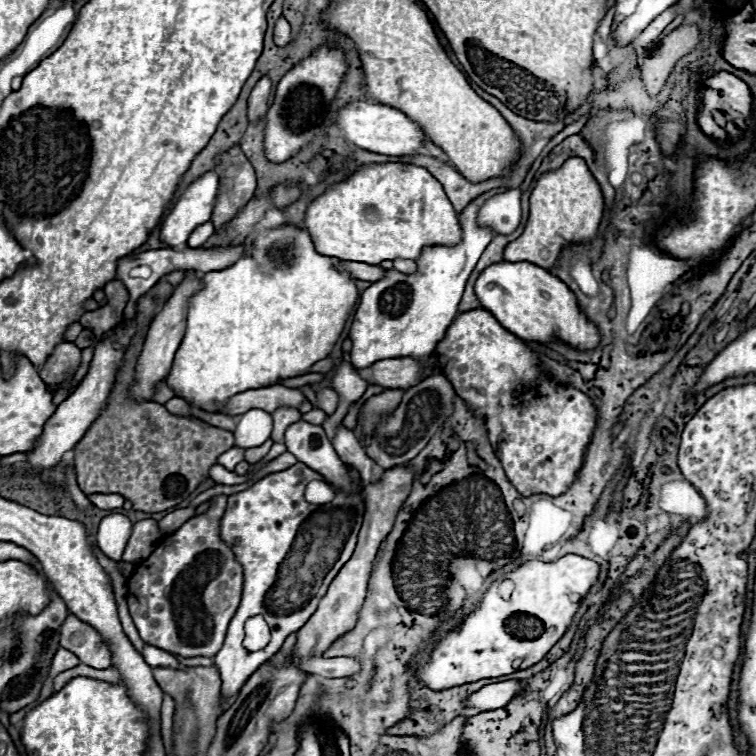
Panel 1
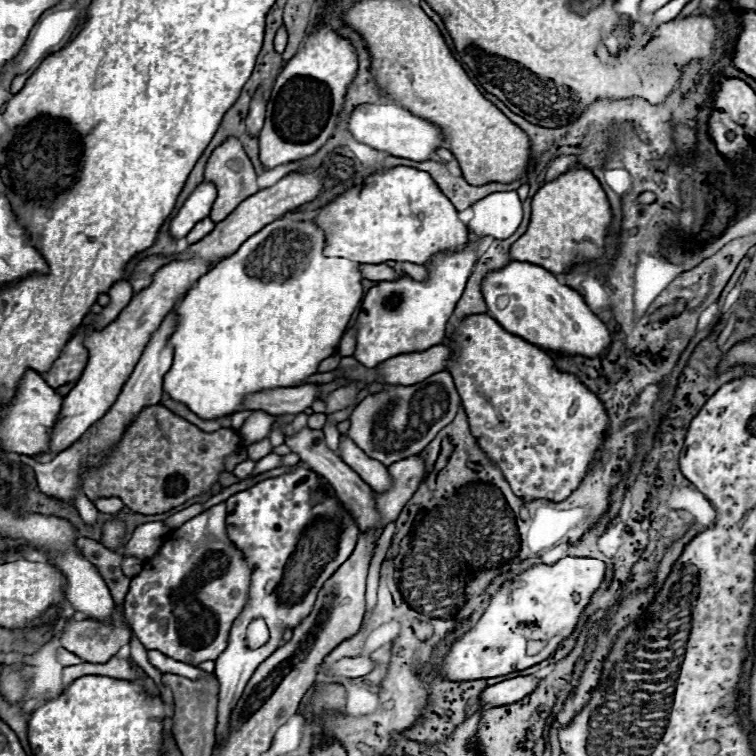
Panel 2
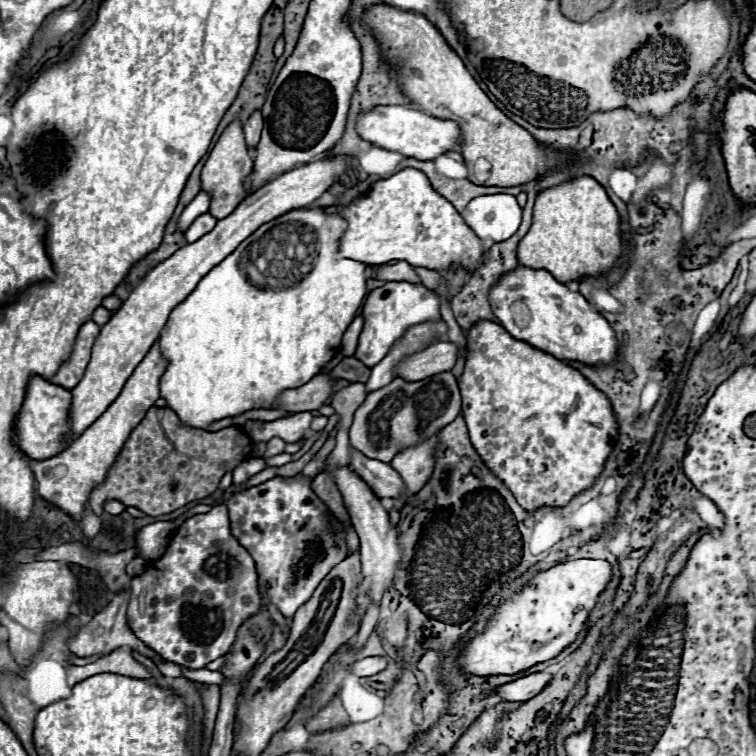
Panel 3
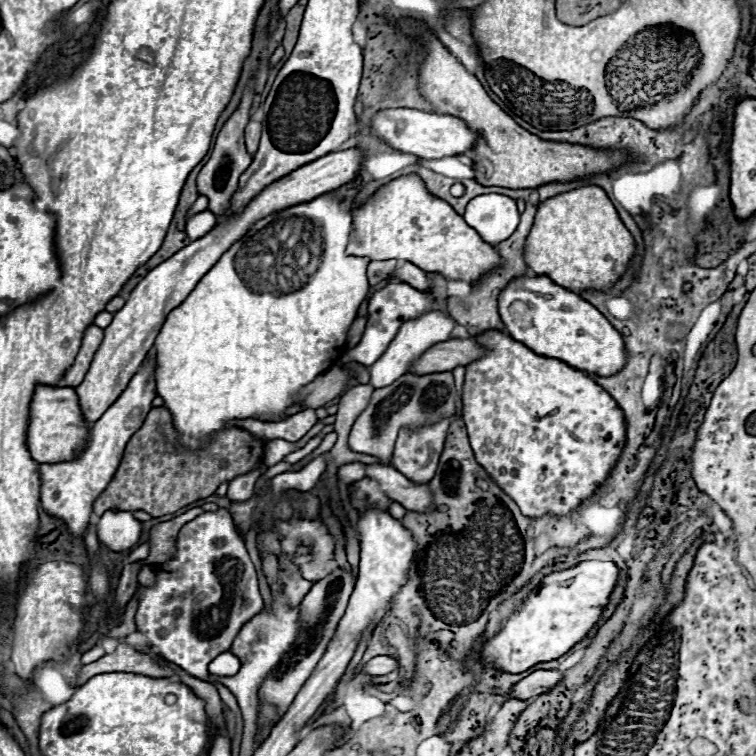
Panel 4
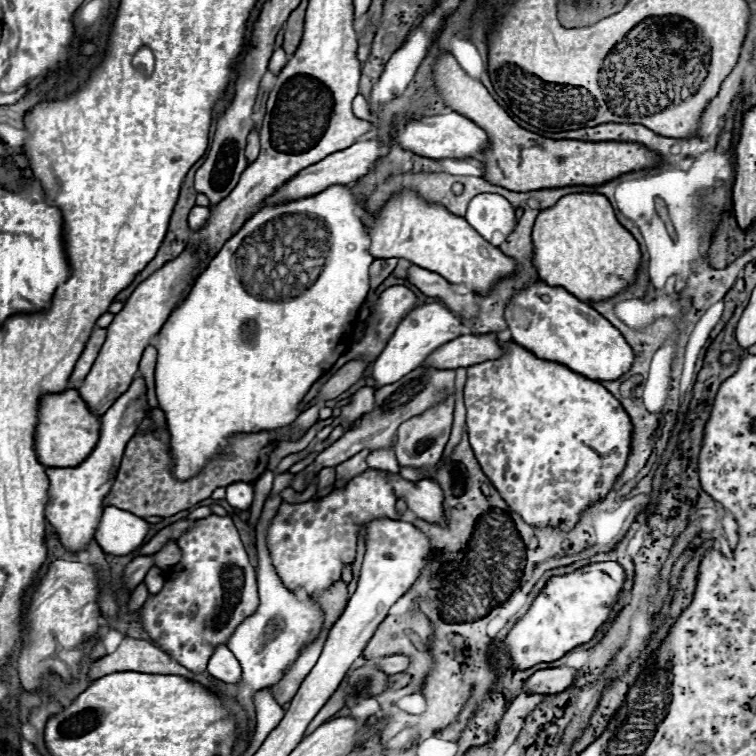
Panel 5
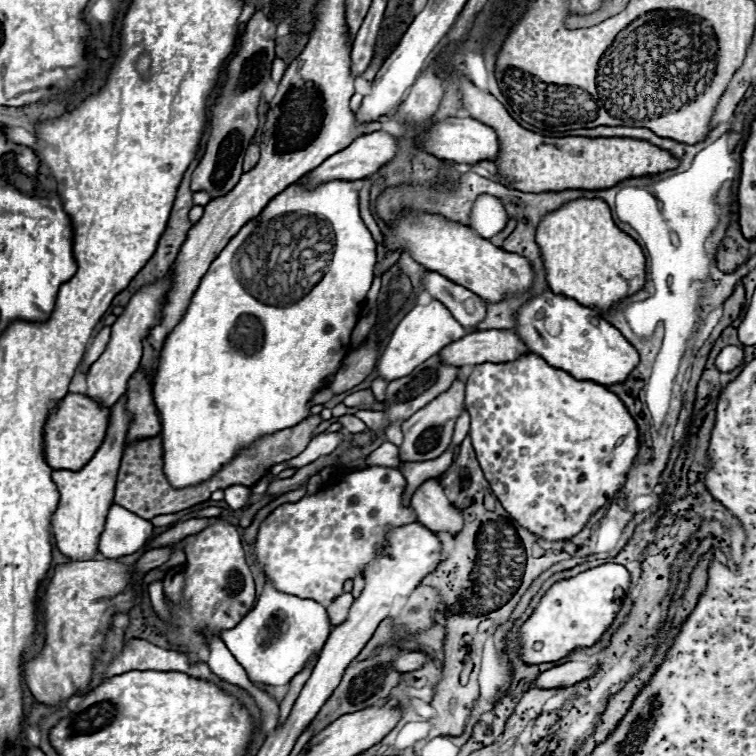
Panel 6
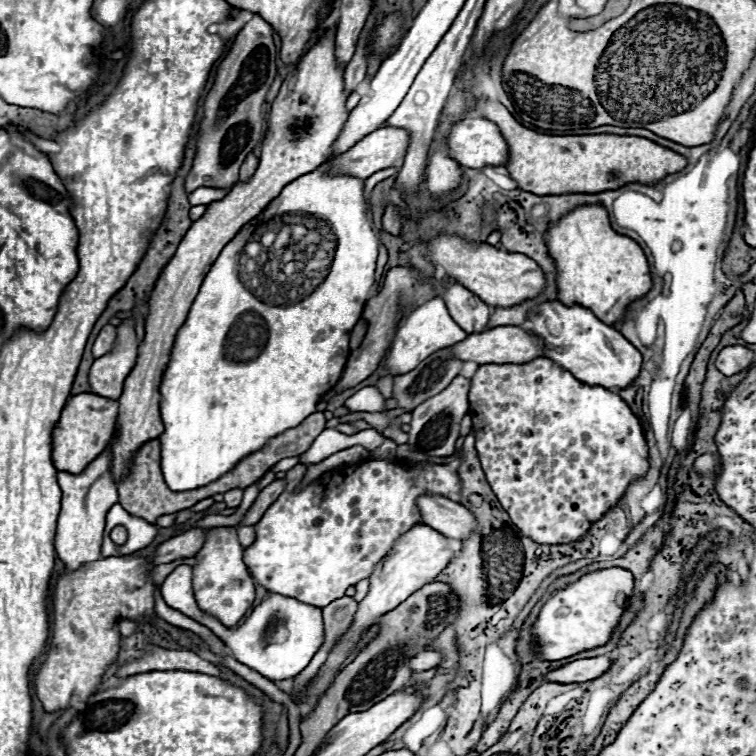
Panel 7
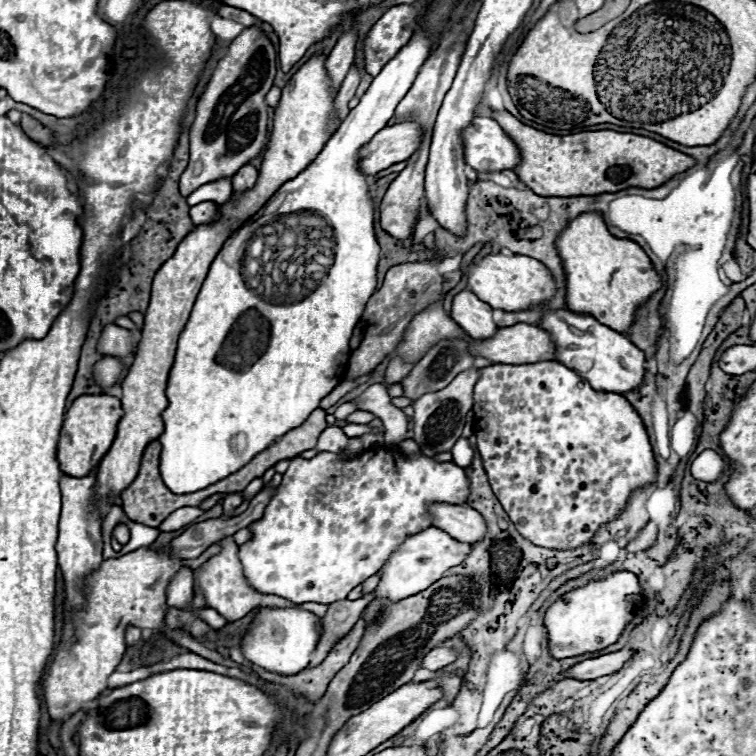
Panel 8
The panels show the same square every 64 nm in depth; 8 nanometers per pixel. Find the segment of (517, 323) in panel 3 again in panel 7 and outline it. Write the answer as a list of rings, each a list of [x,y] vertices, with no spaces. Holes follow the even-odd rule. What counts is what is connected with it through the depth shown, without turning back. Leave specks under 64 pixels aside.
[[[544,302],[530,314],[528,328],[536,336],[544,338],[546,358],[572,372],[584,384],[624,390],[642,370],[642,354],[616,328],[600,322],[586,308],[566,306],[562,302]]]

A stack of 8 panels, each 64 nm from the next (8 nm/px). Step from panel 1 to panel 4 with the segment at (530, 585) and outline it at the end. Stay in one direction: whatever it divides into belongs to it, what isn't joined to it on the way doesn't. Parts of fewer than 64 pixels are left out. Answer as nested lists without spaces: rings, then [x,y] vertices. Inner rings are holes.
[[[590,560],[590,562],[580,562],[574,568],[562,570],[562,572],[552,572],[542,580],[542,586],[536,594],[530,594],[528,600],[524,602],[522,610],[516,612],[514,616],[508,618],[508,622],[504,624],[504,628],[490,640],[486,640],[480,648],[480,662],[484,666],[494,666],[500,668],[504,672],[510,674],[520,674],[528,668],[532,668],[538,662],[550,662],[560,658],[562,654],[566,654],[574,644],[578,644],[580,640],[588,638],[590,630],[600,622],[604,606],[610,600],[612,590],[618,584],[618,566],[614,562],[598,562],[598,560]]]

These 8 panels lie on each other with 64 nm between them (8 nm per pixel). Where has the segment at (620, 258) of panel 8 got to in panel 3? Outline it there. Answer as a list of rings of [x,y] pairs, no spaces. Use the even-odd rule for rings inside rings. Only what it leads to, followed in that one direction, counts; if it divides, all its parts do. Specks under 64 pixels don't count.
[[[580,176],[538,194],[536,204],[534,204],[532,228],[518,244],[518,260],[528,268],[548,270],[558,282],[568,284],[568,282],[582,280],[588,276],[608,274],[624,256],[626,246],[628,246],[626,238],[620,230],[620,216],[616,212],[616,206],[610,202],[606,190],[590,176]]]

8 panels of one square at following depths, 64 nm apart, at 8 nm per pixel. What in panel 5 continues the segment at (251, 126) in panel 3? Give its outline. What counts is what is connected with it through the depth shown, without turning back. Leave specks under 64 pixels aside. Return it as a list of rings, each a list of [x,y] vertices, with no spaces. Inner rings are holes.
[[[252,130],[250,136],[248,136],[248,146],[246,146],[246,160],[248,164],[252,164],[258,156],[258,150],[260,150],[260,144],[258,144],[258,132]]]

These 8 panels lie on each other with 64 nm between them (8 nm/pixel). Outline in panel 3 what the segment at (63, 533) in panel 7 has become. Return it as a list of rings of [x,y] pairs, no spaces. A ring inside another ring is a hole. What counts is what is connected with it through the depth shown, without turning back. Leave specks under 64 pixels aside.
[[[158,342],[150,348],[146,358],[136,366],[134,374],[124,384],[120,396],[112,402],[112,406],[90,426],[84,430],[82,436],[78,436],[64,452],[50,460],[32,460],[32,470],[38,482],[38,494],[42,500],[52,504],[54,508],[60,508],[68,516],[74,518],[74,522],[80,522],[84,518],[84,510],[88,506],[88,496],[92,488],[98,488],[112,464],[116,462],[116,456],[120,454],[120,448],[128,440],[130,432],[142,422],[148,408],[154,406],[154,402],[160,398],[158,380],[166,370],[166,360],[160,354]]]

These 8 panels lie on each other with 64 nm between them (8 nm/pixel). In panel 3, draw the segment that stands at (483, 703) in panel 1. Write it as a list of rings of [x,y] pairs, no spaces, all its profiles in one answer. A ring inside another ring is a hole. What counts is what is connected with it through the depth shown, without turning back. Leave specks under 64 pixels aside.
[[[534,672],[496,688],[496,696],[504,702],[526,702],[536,694],[540,694],[550,684],[550,680],[552,680],[552,674]]]

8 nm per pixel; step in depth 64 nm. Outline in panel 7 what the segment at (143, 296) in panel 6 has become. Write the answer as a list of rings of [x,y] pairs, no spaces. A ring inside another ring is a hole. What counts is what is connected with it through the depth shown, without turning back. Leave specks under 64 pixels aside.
[[[126,318],[126,324],[118,326],[118,340],[112,352],[96,358],[90,368],[92,394],[118,400],[126,376],[136,364],[138,342],[134,334],[134,320]]]

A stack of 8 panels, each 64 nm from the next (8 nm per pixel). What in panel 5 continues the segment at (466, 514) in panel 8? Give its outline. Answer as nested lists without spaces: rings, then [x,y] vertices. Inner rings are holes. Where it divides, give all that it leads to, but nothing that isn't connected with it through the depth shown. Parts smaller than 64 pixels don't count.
[[[392,474],[390,482],[398,498],[406,498],[408,508],[424,522],[444,524],[448,516],[444,516],[444,494],[442,488],[432,480],[420,480],[416,484],[404,480],[400,474]]]

